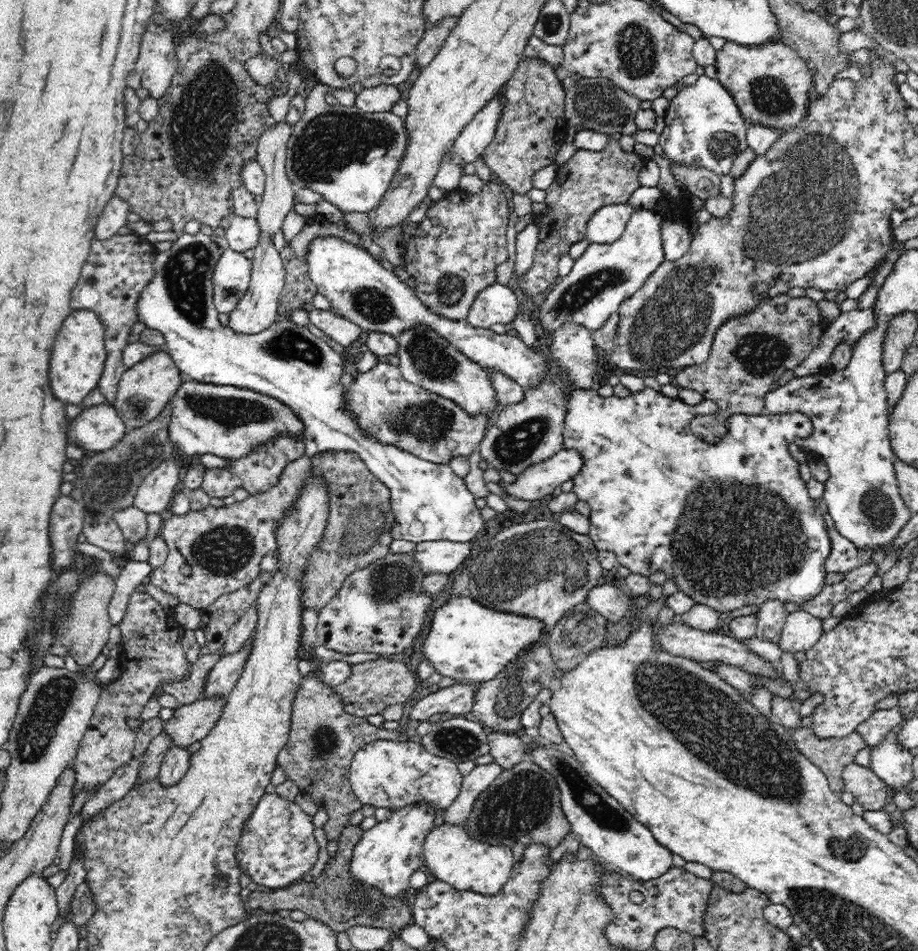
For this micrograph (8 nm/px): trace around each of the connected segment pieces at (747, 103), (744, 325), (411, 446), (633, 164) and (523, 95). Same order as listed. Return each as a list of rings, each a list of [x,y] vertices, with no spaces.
[[[787,37],[762,46],[742,46],[726,41],[717,52],[717,81],[736,100],[748,126],[762,125],[780,131],[799,126],[807,118],[809,96],[813,92],[813,68],[803,59]]]
[[[784,293],[774,298],[763,298],[754,310],[731,318],[720,325],[715,332],[708,360],[679,368],[675,382],[682,388],[692,388],[700,392],[704,398],[714,401],[721,410],[730,415],[760,415],[764,412],[764,397],[772,390],[772,384],[779,381],[784,372],[793,370],[810,356],[829,324],[830,321],[820,315],[817,302],[806,296],[792,298]]]
[[[380,359],[368,372],[358,373],[358,377],[345,390],[344,397],[348,411],[352,413],[352,417],[356,417],[358,427],[368,437],[374,437],[380,443],[394,445],[418,458],[436,464],[449,464],[449,460],[455,456],[469,457],[472,452],[478,451],[480,442],[492,421],[488,415],[470,417],[454,401],[407,382],[401,374],[399,365],[388,363],[385,359]]]
[[[616,139],[610,140],[600,152],[577,150],[570,160],[560,167],[554,182],[544,190],[545,202],[550,209],[534,216],[540,231],[535,260],[526,274],[518,280],[513,279],[512,286],[515,290],[536,296],[550,284],[554,284],[559,277],[557,266],[560,257],[569,254],[570,246],[585,239],[590,217],[603,206],[628,203],[632,192],[640,187],[640,170],[644,170],[647,161],[634,151],[622,150]]]
[[[524,56],[498,95],[504,110],[496,126],[496,136],[481,157],[492,174],[514,193],[526,194],[533,188],[533,175],[554,164],[558,149],[565,143],[569,127],[564,115],[565,89],[552,65]]]

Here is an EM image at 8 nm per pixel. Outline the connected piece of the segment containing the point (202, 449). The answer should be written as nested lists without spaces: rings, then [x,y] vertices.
[[[185,378],[183,384],[171,398],[171,413],[168,425],[170,440],[179,450],[192,456],[195,454],[214,454],[225,459],[239,459],[246,456],[252,449],[262,446],[276,435],[290,435],[294,439],[305,440],[305,430],[297,414],[283,402],[259,391],[236,388],[234,386],[210,385]]]

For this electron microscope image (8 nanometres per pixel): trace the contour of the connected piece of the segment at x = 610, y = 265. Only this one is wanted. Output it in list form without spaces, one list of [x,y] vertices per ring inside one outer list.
[[[637,208],[629,218],[624,233],[612,245],[591,243],[581,257],[575,258],[572,270],[560,279],[538,308],[540,326],[550,336],[562,324],[581,324],[590,332],[598,330],[624,300],[638,292],[647,278],[665,261],[662,243],[664,215],[657,209]]]

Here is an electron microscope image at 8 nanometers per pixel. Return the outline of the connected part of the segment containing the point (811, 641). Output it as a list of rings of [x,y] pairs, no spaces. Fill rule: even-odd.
[[[808,612],[790,613],[777,642],[779,653],[806,653],[811,650],[821,638],[822,623]]]

